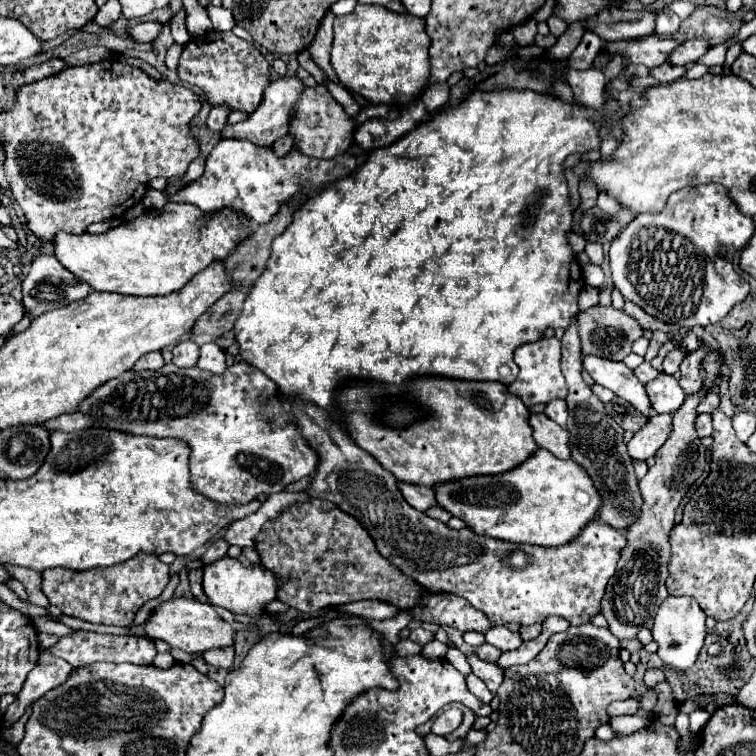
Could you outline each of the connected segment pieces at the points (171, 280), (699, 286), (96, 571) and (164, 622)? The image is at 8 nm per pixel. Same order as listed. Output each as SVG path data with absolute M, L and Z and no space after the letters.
M165 204L163 208L155 208L145 212L143 216L123 222L115 228L109 228L103 234L55 234L55 258L79 280L87 282L97 292L117 292L117 294L131 294L131 296L163 296L171 294L183 284L187 284L197 272L207 268L215 260L225 260L227 254L237 246L243 230L251 232L251 222L245 222L239 228L239 218L233 214L233 208L219 210L213 218L203 220L203 214L193 204Z
M697 184L673 192L667 200L667 206L659 216L639 214L629 222L623 232L611 242L609 260L613 272L613 284L621 290L625 300L635 302L647 314L663 320L665 324L677 328L693 326L711 326L723 320L731 308L743 302L749 294L749 284L733 270L731 256L735 250L741 250L755 232L755 222L751 216L739 212L733 200L727 196L727 190L719 184Z
M139 554L107 568L91 568L83 572L71 572L65 568L51 568L43 572L43 592L63 594L63 608L67 610L67 616L113 626L129 626L137 610L145 602L157 598L165 590L167 582L169 566L155 554Z
M171 598L167 602L161 602L149 616L149 620L143 624L143 630L149 638L157 638L167 642L173 648L179 648L183 652L201 654L209 648L223 648L227 644L233 644L235 632L231 626L213 610L211 604L199 602L195 598Z

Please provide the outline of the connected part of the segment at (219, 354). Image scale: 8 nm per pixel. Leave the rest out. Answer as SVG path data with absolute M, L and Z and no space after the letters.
M203 344L201 346L201 358L199 358L199 368L211 372L211 374L223 374L227 370L225 366L225 352L215 344Z

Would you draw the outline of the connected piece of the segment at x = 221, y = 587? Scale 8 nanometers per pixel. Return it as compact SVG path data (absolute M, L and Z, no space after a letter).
M225 556L217 562L203 566L203 592L215 606L227 608L237 614L261 616L265 612L265 606L277 596L277 580L269 570L263 570L263 566L259 564L245 568L239 560Z

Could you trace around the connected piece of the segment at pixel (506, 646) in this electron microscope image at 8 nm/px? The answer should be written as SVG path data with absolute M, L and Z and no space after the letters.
M495 626L495 628L491 628L491 630L485 634L485 638L487 638L487 644L491 644L491 646L503 650L503 652L515 650L515 648L521 646L519 634L511 632L511 630L505 628L505 626Z

